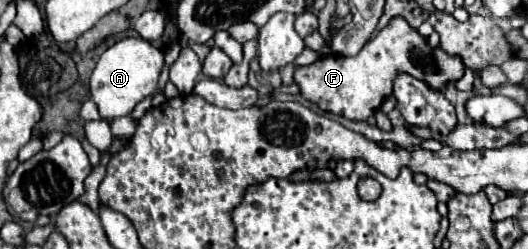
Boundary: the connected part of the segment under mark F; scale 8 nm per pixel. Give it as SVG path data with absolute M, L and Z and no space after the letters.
M394 17L362 47L356 57L330 55L308 67L296 67L294 81L300 87L300 95L316 103L322 111L330 111L352 121L366 121L380 109L382 101L392 95L392 81L398 73L410 73L416 79L430 83L430 87L440 89L442 85L462 77L464 63L456 55L446 55L440 47L430 49L416 29L412 29L402 17Z

